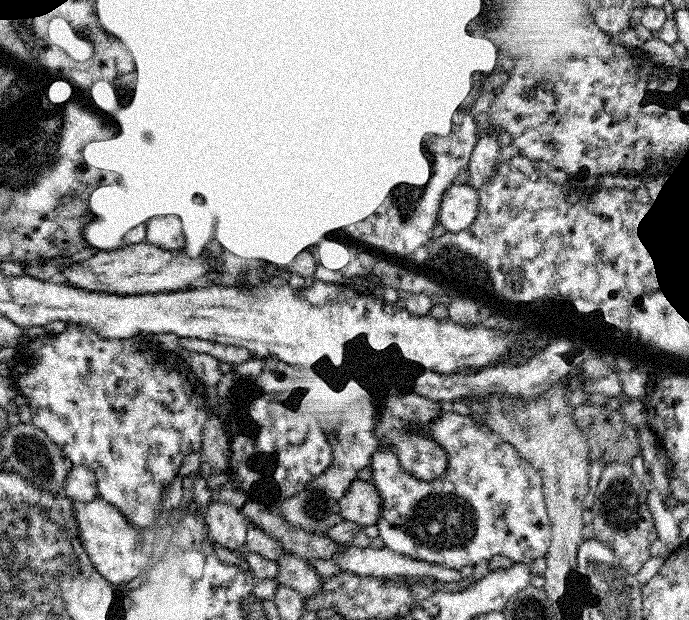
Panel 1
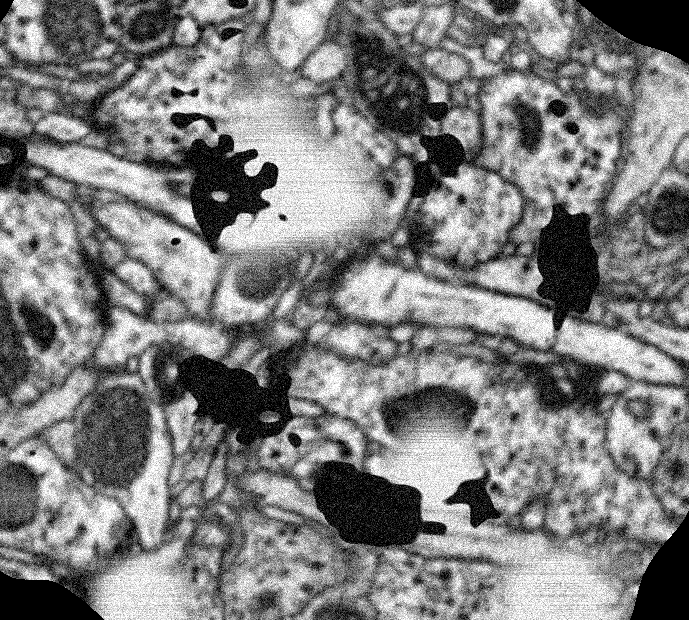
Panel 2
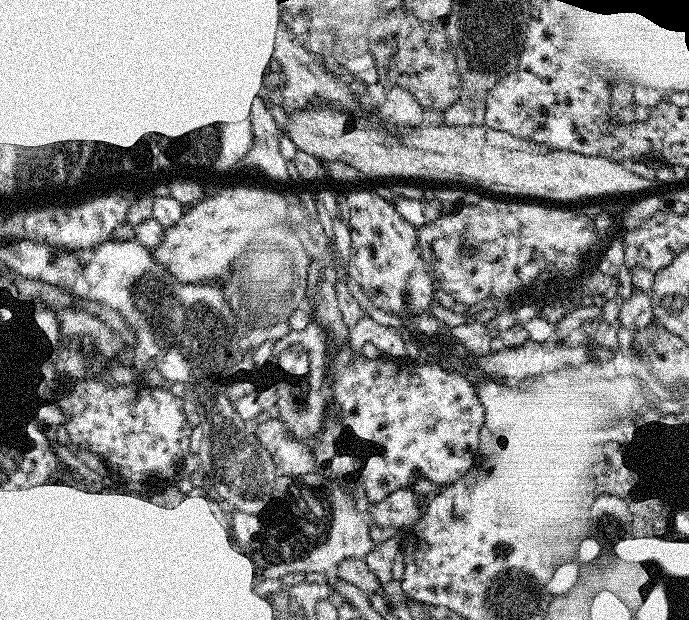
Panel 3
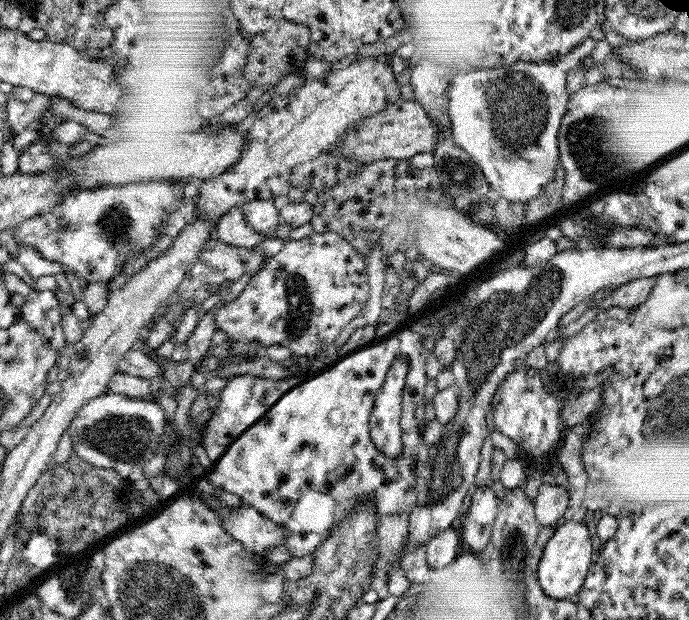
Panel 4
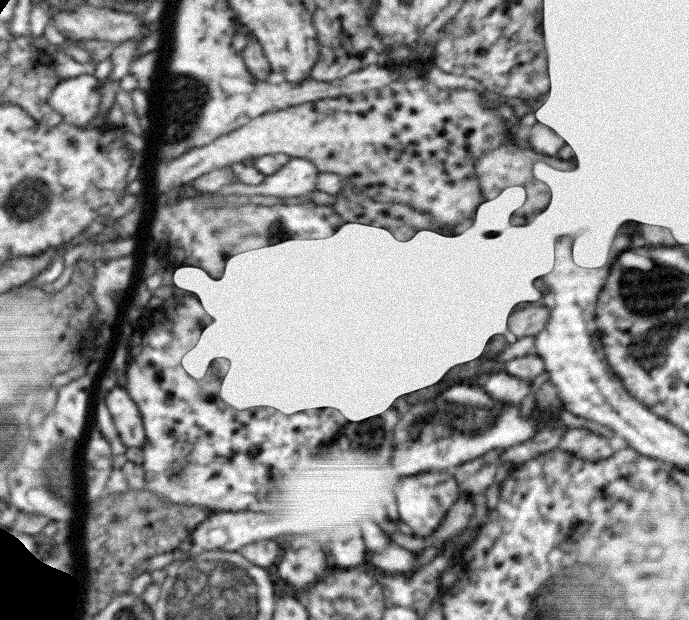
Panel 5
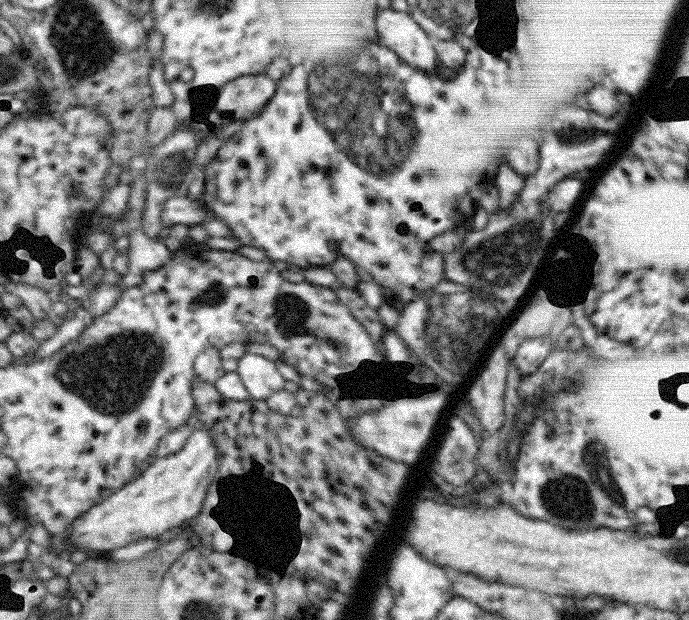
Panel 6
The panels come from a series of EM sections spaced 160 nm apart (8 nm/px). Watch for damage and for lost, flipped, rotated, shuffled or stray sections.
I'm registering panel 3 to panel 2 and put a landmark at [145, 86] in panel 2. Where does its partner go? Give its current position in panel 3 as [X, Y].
[75, 431]

